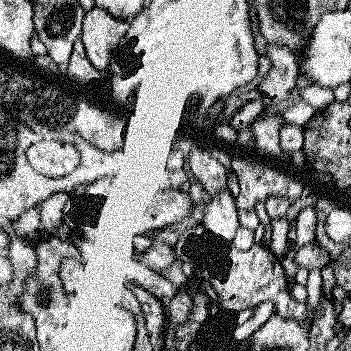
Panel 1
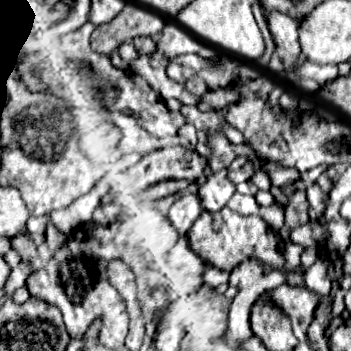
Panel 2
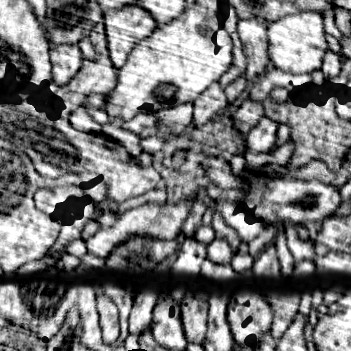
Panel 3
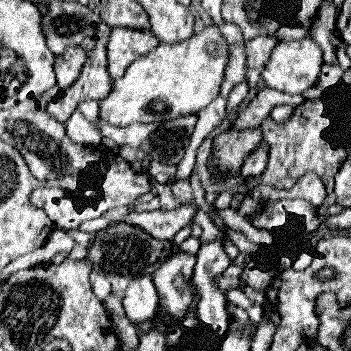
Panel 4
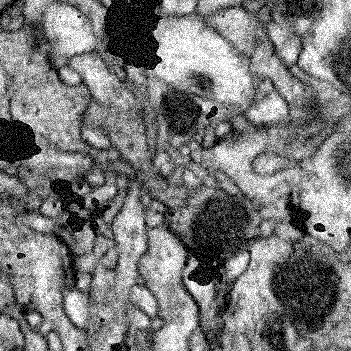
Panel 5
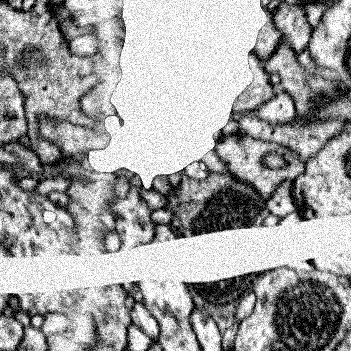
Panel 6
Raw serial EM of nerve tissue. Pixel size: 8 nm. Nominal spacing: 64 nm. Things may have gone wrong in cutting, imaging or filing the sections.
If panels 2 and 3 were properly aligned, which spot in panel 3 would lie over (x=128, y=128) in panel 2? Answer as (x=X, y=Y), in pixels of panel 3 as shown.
(x=97, y=192)

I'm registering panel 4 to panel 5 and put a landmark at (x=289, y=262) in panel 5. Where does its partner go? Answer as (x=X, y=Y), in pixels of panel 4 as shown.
(x=49, y=282)

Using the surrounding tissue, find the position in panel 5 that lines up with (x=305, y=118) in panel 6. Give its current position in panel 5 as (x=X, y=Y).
(x=299, y=121)

